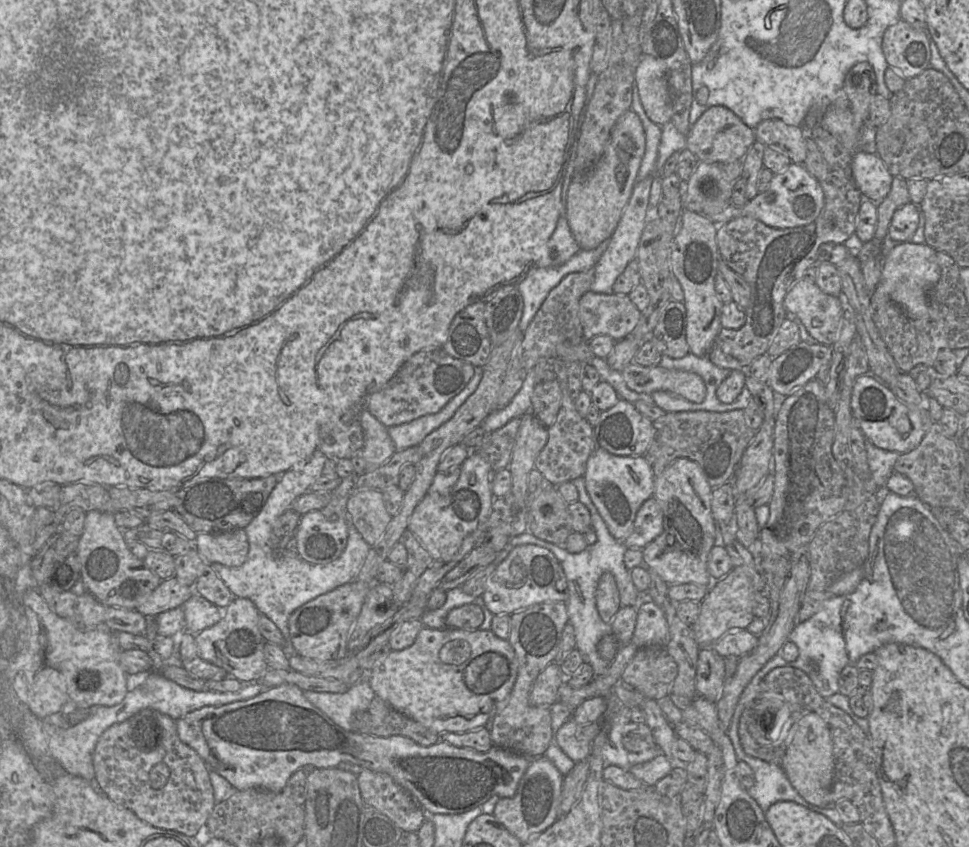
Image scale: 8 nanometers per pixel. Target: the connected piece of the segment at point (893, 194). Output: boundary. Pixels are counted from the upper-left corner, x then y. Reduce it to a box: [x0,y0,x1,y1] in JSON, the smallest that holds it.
[875,177,911,242]

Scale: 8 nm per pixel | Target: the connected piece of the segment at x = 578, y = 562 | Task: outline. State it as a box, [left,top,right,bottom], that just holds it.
[493,477,641,676]

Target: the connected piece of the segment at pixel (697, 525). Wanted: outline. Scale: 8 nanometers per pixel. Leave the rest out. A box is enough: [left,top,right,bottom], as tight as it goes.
[642,459,718,585]

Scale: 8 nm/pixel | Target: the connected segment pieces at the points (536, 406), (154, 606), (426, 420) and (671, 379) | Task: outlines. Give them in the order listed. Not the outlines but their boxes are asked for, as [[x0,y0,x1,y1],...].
[[530,380,562,427],[136,577,194,617],[387,367,482,451],[621,362,706,403]]

